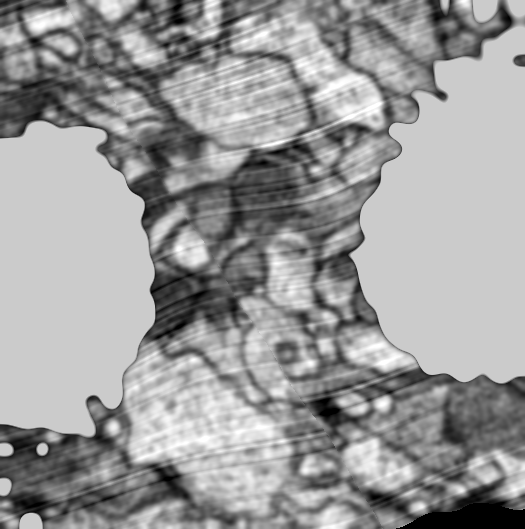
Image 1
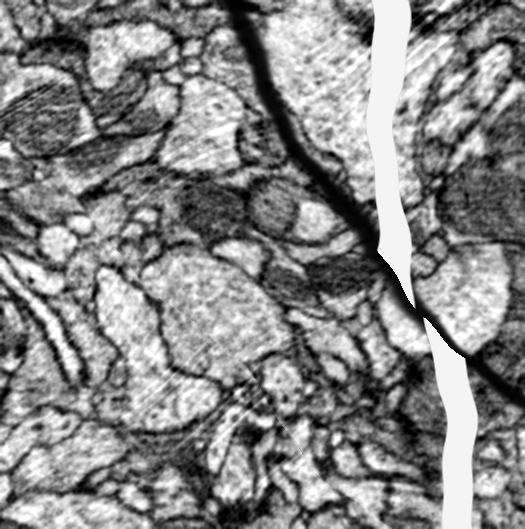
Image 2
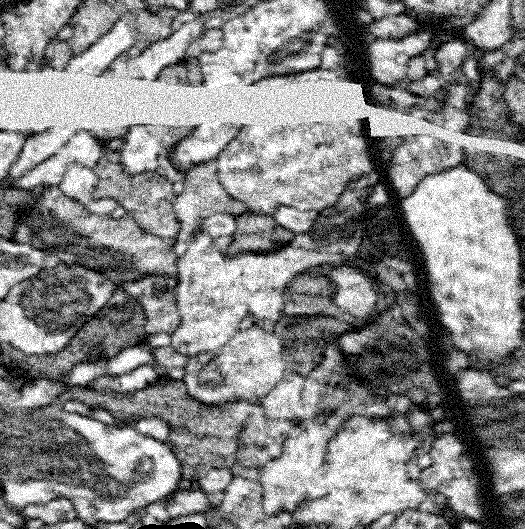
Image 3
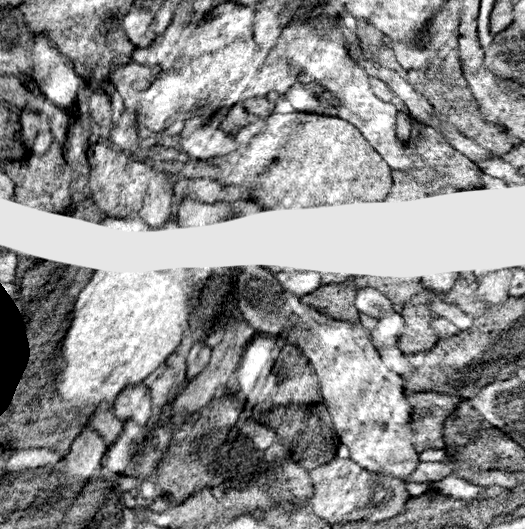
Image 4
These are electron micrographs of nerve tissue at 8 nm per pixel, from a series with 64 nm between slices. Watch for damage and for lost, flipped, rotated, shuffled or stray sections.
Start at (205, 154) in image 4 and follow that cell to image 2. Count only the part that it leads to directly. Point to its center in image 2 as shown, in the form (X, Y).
(280, 378)

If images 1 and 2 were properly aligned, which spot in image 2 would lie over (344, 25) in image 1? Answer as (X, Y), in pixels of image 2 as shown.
(101, 387)

